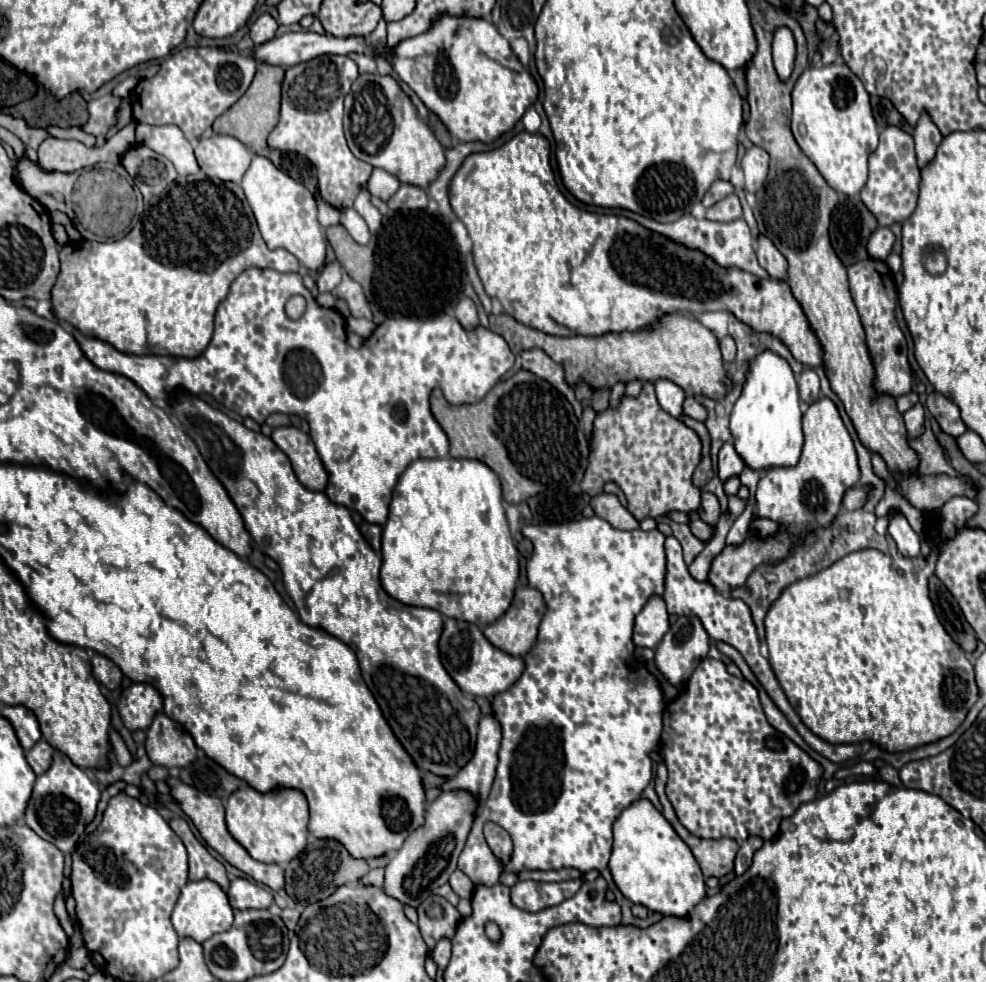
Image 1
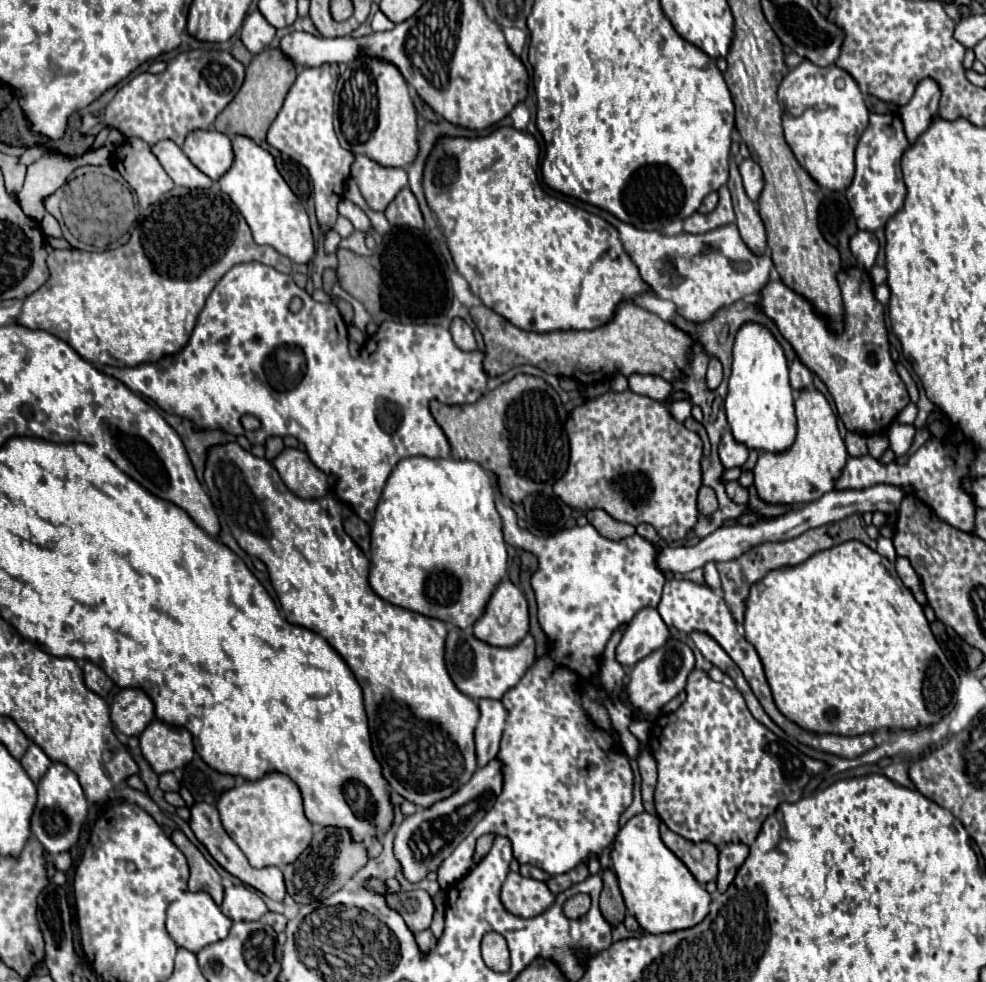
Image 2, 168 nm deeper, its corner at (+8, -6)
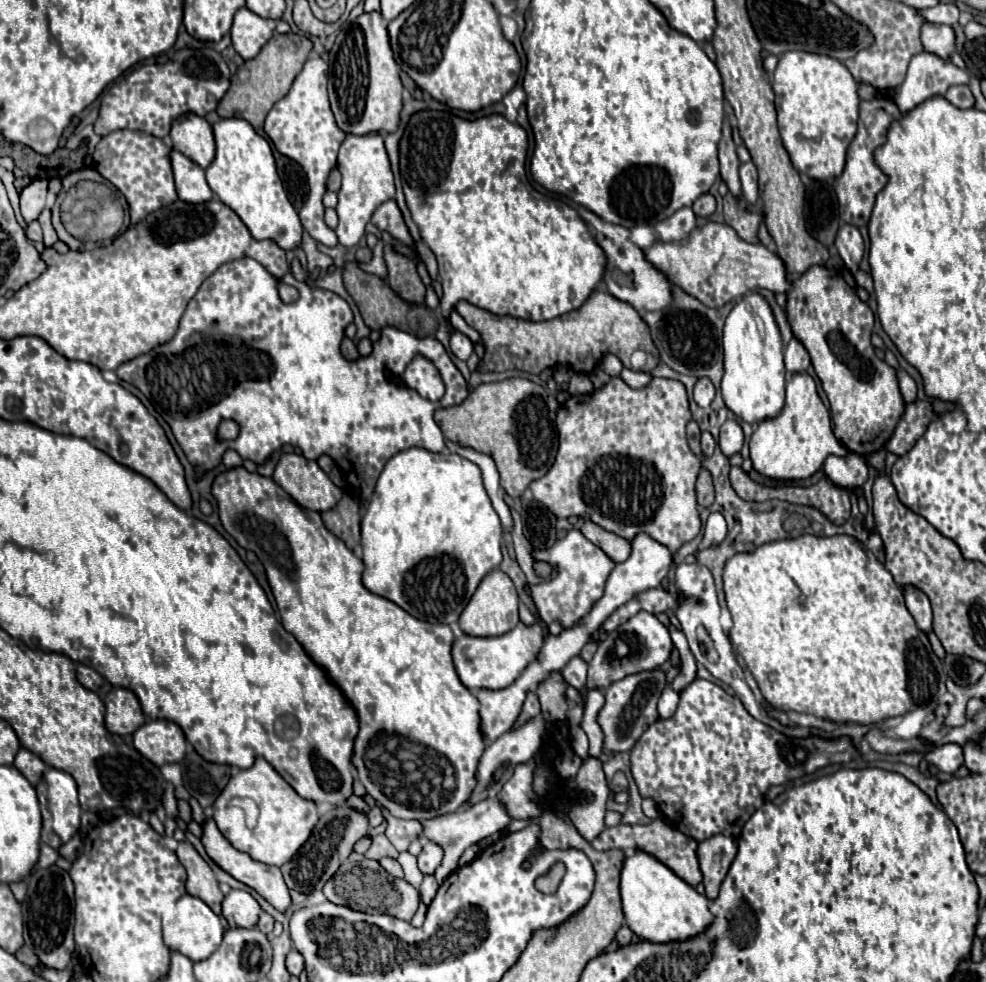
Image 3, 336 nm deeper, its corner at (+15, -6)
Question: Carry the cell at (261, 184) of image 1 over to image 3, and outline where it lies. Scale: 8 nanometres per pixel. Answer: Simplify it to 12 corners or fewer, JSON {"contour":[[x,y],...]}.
{"contour":[[216,121],[210,189],[256,241],[302,245],[270,143]]}

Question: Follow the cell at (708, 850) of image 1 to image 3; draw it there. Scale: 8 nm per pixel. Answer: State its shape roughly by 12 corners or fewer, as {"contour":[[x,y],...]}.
{"contour":[[606,827],[598,851],[644,849],[688,885],[702,881],[698,841],[668,827]]}

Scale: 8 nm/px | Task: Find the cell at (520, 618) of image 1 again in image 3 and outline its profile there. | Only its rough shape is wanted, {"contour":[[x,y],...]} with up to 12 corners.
{"contour":[[504,571],[482,579],[460,629],[496,637],[518,625],[518,593]]}

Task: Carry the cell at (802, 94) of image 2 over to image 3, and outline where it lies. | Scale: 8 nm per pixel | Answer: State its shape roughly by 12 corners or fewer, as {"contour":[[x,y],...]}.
{"contour":[[788,51],[772,89],[792,165],[844,171],[858,83],[826,55]]}

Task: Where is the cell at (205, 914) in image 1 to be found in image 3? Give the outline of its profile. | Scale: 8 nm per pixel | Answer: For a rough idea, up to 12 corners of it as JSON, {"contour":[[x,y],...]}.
{"contour":[[186,893],[162,915],[164,943],[188,959],[212,955],[220,917]]}

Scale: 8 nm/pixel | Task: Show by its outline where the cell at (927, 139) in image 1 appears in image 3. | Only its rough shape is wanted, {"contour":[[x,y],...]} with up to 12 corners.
{"contour":[[924,51],[892,99],[904,115],[970,73]]}

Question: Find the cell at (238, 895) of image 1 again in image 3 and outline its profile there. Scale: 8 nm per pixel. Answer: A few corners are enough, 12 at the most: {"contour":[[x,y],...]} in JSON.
{"contour":[[232,889],[222,901],[230,927],[254,927],[260,911],[248,891]]}

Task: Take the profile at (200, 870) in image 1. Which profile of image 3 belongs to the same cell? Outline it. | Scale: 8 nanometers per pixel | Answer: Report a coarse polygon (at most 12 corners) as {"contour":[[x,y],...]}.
{"contour":[[188,843],[176,855],[186,891],[220,915],[222,891],[208,863]]}

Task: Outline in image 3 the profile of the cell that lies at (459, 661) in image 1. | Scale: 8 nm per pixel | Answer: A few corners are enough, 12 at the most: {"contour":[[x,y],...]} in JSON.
{"contour":[[542,627],[454,637],[464,687],[504,689],[530,665]]}

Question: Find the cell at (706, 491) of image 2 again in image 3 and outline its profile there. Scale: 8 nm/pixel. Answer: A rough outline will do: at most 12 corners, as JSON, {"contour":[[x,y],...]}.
{"contour":[[702,469],[696,481],[698,505],[714,503],[712,477]]}

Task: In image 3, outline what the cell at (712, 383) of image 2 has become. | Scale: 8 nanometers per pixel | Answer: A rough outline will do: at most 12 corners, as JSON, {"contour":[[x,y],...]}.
{"contour":[[700,377],[694,385],[694,401],[710,407],[714,385],[708,377]]}

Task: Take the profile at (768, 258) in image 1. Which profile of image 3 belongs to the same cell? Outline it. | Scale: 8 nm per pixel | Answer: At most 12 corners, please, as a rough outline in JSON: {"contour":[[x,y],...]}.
{"contour":[[728,121],[720,139],[720,177],[740,199],[736,147]]}

